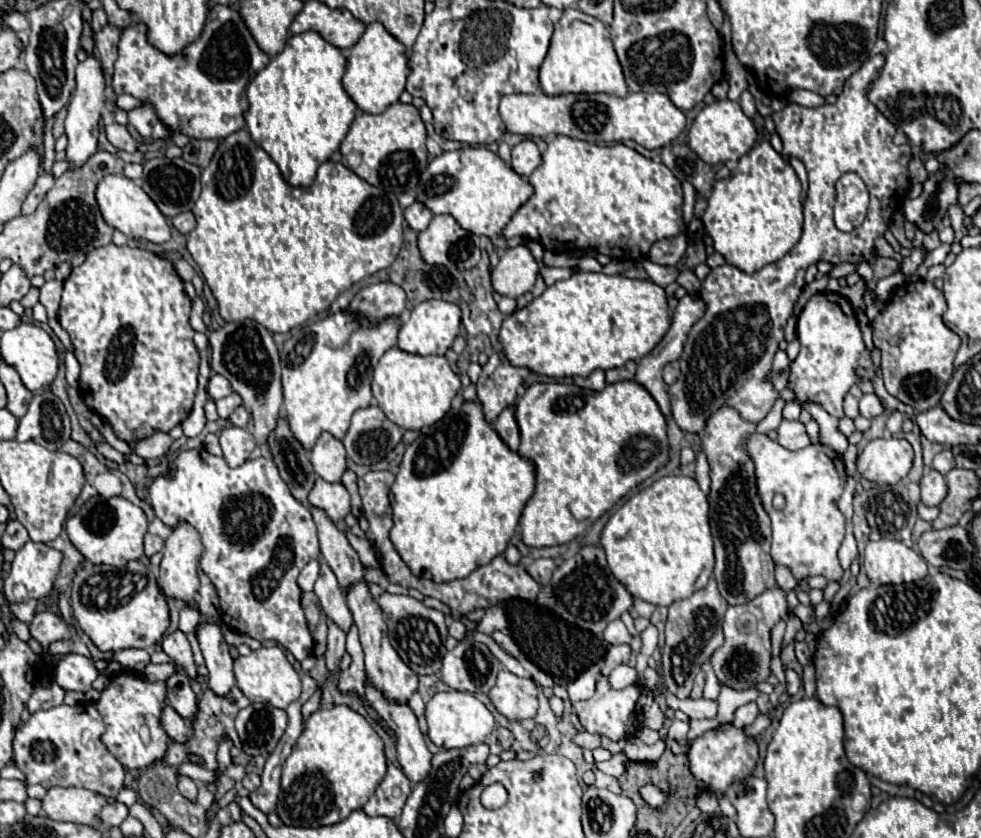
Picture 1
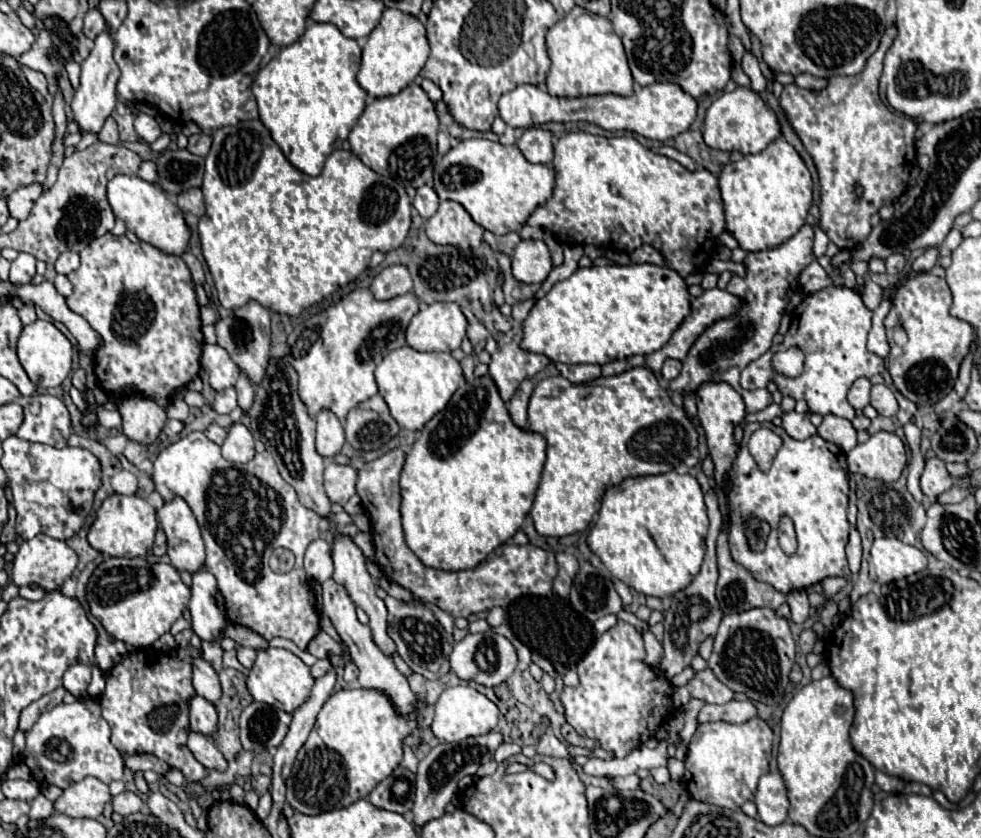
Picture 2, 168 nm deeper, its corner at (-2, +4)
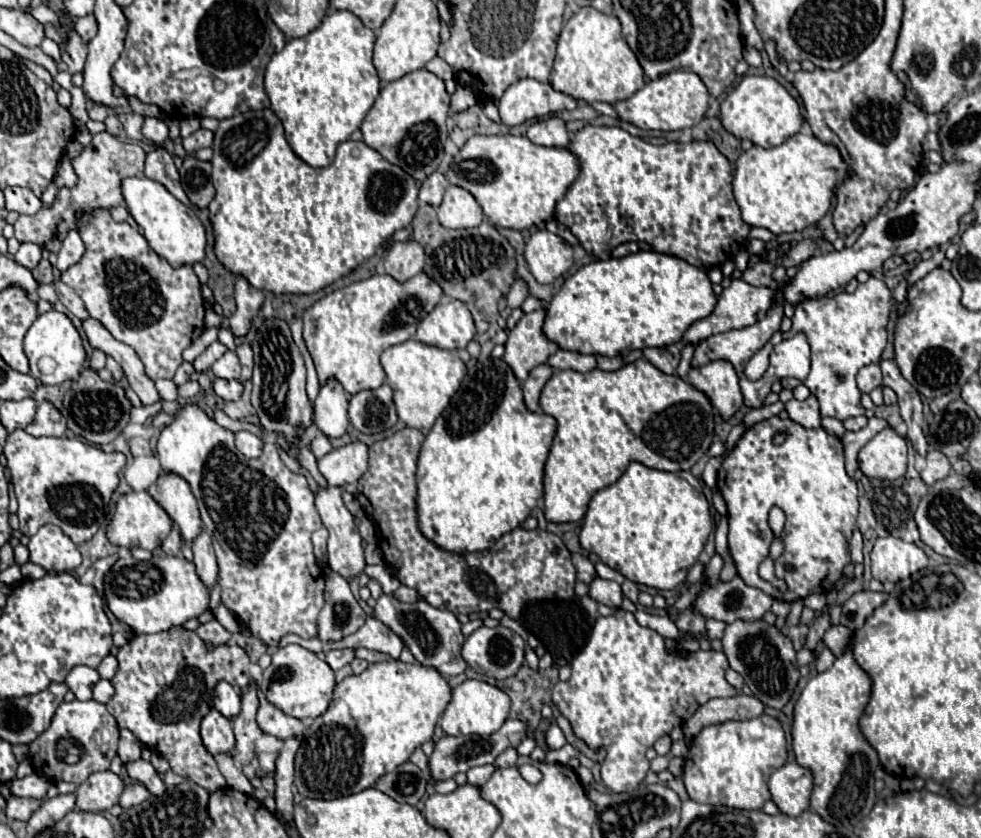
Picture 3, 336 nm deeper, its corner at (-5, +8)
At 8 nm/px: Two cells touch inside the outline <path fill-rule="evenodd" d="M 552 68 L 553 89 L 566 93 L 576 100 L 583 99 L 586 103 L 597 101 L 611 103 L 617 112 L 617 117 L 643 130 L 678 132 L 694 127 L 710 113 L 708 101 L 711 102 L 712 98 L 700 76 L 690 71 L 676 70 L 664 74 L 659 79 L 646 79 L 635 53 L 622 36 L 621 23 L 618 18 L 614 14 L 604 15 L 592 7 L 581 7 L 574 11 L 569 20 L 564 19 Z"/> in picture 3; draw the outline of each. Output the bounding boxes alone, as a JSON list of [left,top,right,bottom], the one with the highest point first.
[[552,7,646,106],[614,70,712,131]]

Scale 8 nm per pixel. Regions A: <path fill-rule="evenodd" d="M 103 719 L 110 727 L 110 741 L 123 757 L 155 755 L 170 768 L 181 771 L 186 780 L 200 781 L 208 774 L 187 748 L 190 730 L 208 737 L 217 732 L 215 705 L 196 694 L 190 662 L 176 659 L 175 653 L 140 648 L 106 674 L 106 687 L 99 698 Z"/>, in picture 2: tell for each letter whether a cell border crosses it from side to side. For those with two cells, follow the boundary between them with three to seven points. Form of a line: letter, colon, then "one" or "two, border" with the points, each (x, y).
A: two, border (196, 694), (188, 701), (190, 729)

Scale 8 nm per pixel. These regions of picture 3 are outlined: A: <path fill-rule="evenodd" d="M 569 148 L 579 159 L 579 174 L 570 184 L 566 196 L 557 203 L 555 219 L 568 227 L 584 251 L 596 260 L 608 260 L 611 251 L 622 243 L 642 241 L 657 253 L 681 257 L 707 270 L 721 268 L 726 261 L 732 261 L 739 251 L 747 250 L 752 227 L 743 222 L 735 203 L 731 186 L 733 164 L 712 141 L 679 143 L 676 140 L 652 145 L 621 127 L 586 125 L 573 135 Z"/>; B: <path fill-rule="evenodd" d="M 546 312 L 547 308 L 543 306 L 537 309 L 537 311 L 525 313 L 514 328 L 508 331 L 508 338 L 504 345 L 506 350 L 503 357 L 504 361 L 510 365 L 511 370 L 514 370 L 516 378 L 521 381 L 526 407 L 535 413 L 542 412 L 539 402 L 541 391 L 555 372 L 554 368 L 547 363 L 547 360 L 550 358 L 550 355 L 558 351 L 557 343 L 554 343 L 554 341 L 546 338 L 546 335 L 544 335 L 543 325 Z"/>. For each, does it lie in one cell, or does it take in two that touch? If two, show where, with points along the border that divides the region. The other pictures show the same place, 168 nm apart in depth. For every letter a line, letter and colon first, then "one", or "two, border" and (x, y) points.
A: one
B: two, border (546, 363), (543, 362), (536, 366), (521, 382)

